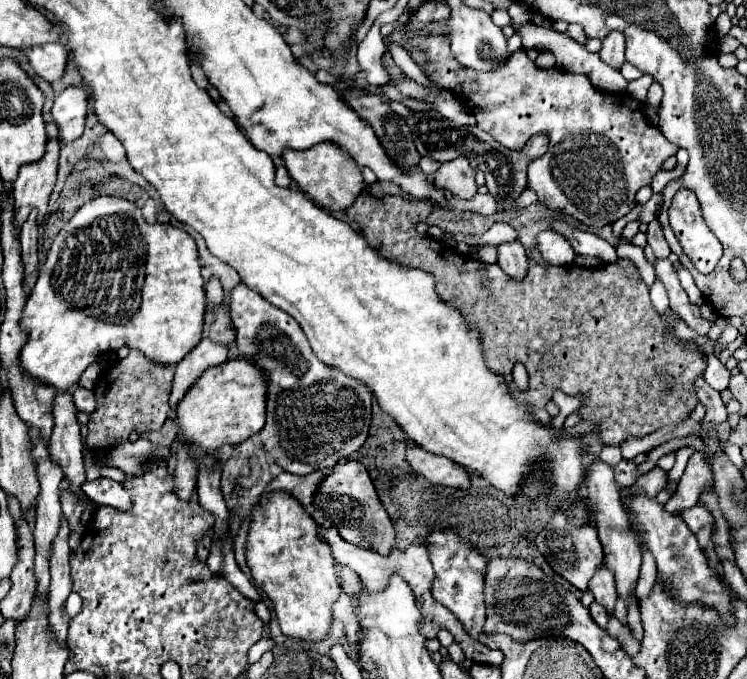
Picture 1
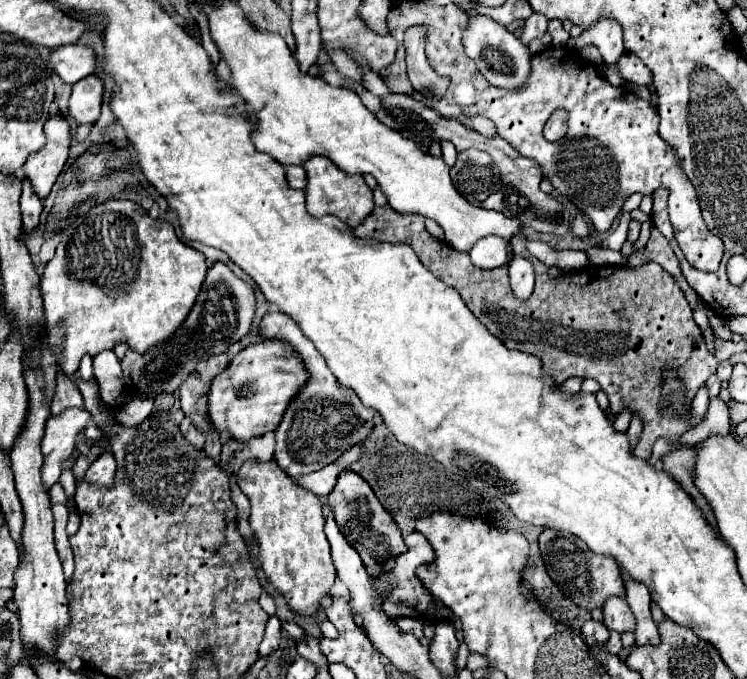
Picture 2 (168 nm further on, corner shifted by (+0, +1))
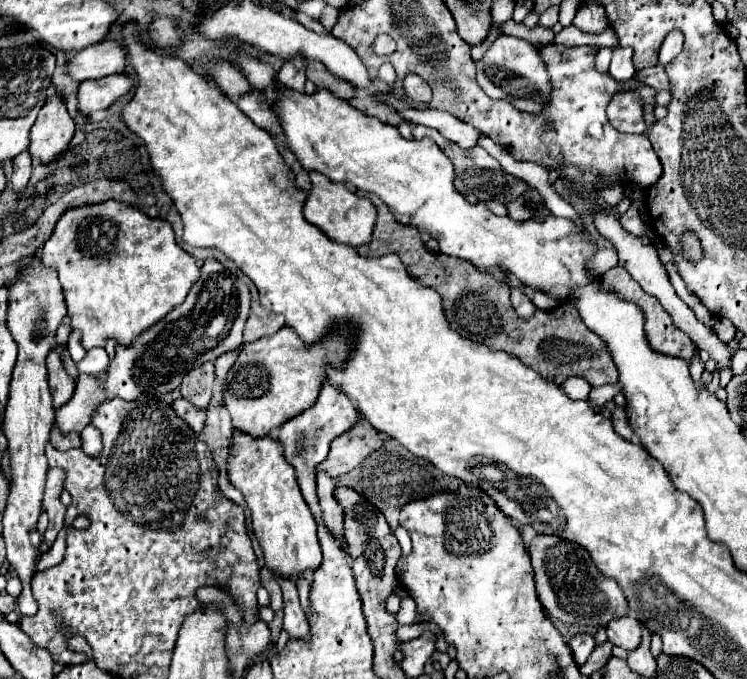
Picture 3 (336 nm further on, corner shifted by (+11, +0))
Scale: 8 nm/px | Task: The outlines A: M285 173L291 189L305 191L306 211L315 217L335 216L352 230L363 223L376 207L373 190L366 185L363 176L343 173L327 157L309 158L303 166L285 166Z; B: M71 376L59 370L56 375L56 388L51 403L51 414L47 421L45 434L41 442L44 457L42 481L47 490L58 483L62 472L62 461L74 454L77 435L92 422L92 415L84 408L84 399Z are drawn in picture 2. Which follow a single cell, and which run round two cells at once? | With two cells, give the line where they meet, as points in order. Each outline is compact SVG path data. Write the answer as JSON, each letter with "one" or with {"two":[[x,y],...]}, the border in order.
{"A":{"two":[[301,166],[304,168],[306,175],[305,189]]},"B":{"two":[[83,408],[67,407],[52,416]]}}

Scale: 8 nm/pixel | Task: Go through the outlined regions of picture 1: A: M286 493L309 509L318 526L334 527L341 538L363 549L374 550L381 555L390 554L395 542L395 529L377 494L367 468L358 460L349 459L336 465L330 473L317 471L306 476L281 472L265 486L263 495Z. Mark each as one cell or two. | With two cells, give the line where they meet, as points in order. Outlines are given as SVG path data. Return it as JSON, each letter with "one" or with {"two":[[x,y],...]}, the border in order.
{"A":{"two":[[325,474],[315,487],[309,508]]}}

